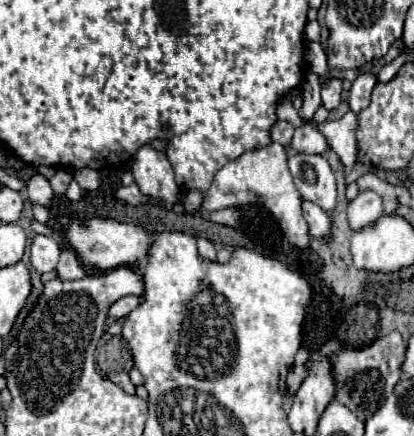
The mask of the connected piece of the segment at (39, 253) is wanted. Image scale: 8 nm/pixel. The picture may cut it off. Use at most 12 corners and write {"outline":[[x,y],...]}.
{"outline":[[36,235],[30,265],[38,273],[56,269],[60,245],[54,237]]}

